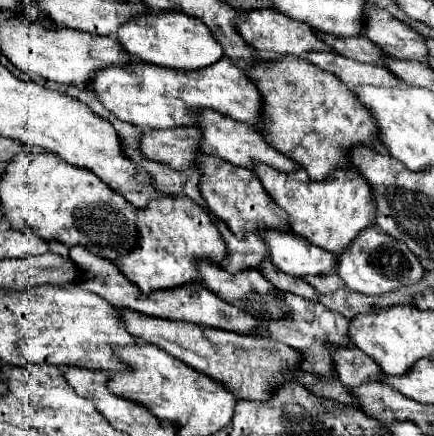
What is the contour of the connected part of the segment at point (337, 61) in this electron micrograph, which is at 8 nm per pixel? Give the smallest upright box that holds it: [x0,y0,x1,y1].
[307,51,399,87]

